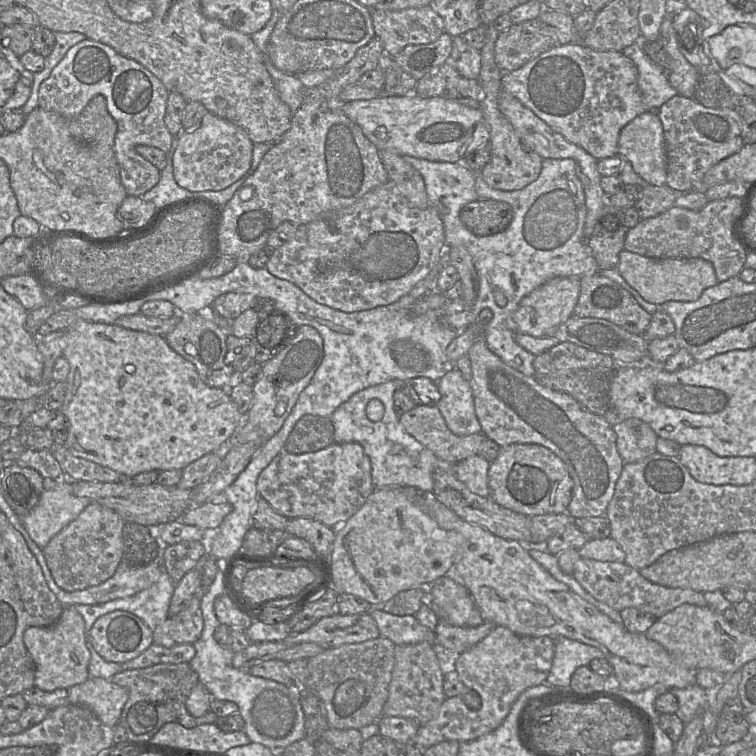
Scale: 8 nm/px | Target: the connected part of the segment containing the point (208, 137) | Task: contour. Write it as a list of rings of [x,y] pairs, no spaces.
[[[208,112],[201,120],[201,122],[193,129],[193,130],[187,130],[182,131],[179,136],[175,136],[175,138],[178,139],[178,144],[176,147],[176,150],[174,152],[172,162],[173,162],[173,174],[174,178],[177,182],[177,184],[191,192],[204,192],[204,191],[220,191],[223,189],[226,189],[233,183],[237,182],[241,177],[243,177],[250,169],[251,167],[251,161],[252,161],[252,150],[253,150],[253,142],[249,138],[248,134],[239,126],[224,120],[210,112]]]

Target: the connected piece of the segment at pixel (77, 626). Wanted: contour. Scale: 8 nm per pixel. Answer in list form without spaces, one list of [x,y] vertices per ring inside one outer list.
[[[64,607],[59,620],[51,627],[27,628],[23,641],[35,665],[34,686],[41,690],[69,689],[90,677],[88,665],[91,654],[86,646],[85,622],[74,607]]]

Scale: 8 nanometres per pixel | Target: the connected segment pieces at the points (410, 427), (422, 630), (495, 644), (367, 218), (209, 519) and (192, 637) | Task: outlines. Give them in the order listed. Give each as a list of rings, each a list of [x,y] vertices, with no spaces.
[[[417,405],[402,414],[399,421],[409,435],[452,465],[478,455],[486,438],[482,432],[466,436],[452,433],[436,406]]]
[[[372,609],[368,612],[380,632],[396,646],[428,642],[434,644],[435,633],[419,623],[415,615],[398,616]]]
[[[495,626],[479,643],[453,659],[460,680],[479,694],[480,708],[467,707],[459,696],[446,697],[437,714],[419,727],[412,743],[426,749],[448,740],[471,741],[498,728],[525,690],[546,681],[553,664],[555,644],[555,638],[520,636],[504,626]]]
[[[389,180],[350,206],[326,212],[316,221],[298,225],[293,237],[273,251],[266,269],[273,276],[295,284],[317,303],[353,313],[387,306],[407,295],[440,263],[446,248],[444,226],[436,207],[429,205],[419,209],[411,206]]]
[[[210,501],[189,508],[181,517],[184,524],[215,532],[227,515],[232,512],[228,502]]]
[[[201,584],[200,593],[185,609],[168,617],[152,631],[154,644],[171,648],[179,644],[193,644],[200,638],[204,625],[200,608],[202,595]]]

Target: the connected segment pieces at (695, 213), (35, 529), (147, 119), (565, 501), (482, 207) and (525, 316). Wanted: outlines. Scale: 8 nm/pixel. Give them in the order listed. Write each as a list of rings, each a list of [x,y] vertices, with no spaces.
[[[738,197],[708,201],[700,210],[673,205],[655,217],[641,219],[629,229],[624,249],[655,259],[701,258],[713,264],[719,282],[726,281],[740,274],[749,253],[735,236],[736,220],[743,207],[744,202]]]
[[[62,479],[47,483],[38,504],[27,515],[21,517],[31,539],[43,549],[49,541],[71,523],[92,502],[88,498],[75,496],[70,489],[70,480]]]
[[[86,38],[73,45],[54,67],[49,77],[41,83],[38,92],[38,107],[66,118],[74,118],[82,112],[92,98],[99,94],[105,97],[108,112],[117,123],[114,151],[122,185],[127,195],[142,197],[159,182],[161,171],[139,155],[136,147],[147,145],[165,153],[169,152],[174,139],[164,122],[169,92],[155,75],[137,61],[119,54],[104,43]]]
[[[511,444],[500,449],[488,470],[489,497],[498,505],[528,517],[567,513],[573,480],[565,463],[539,444]]]
[[[479,199],[465,205],[459,217],[474,235],[489,236],[508,228],[513,220],[513,209],[504,201]]]
[[[555,277],[524,296],[516,311],[508,318],[507,327],[535,338],[547,336],[558,325],[565,323],[577,304],[580,292],[580,278]]]

